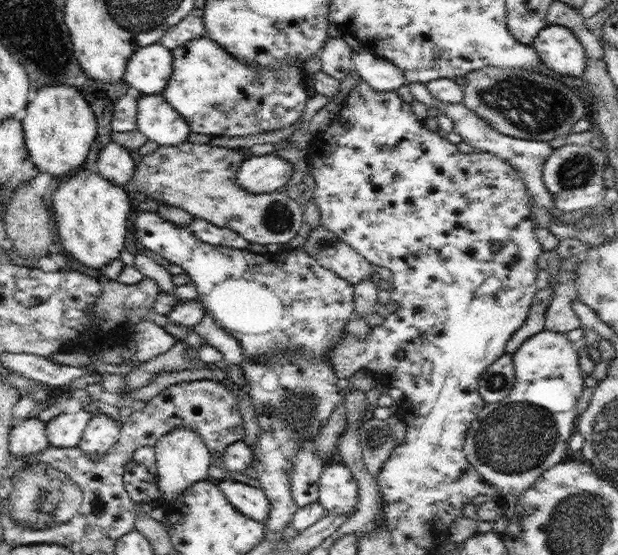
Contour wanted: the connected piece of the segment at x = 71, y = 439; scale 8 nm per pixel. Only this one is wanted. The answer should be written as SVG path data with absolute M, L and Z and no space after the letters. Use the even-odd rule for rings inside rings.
M79 410L61 413L46 423L46 434L50 445L55 447L78 447L83 430L87 427L92 414Z

